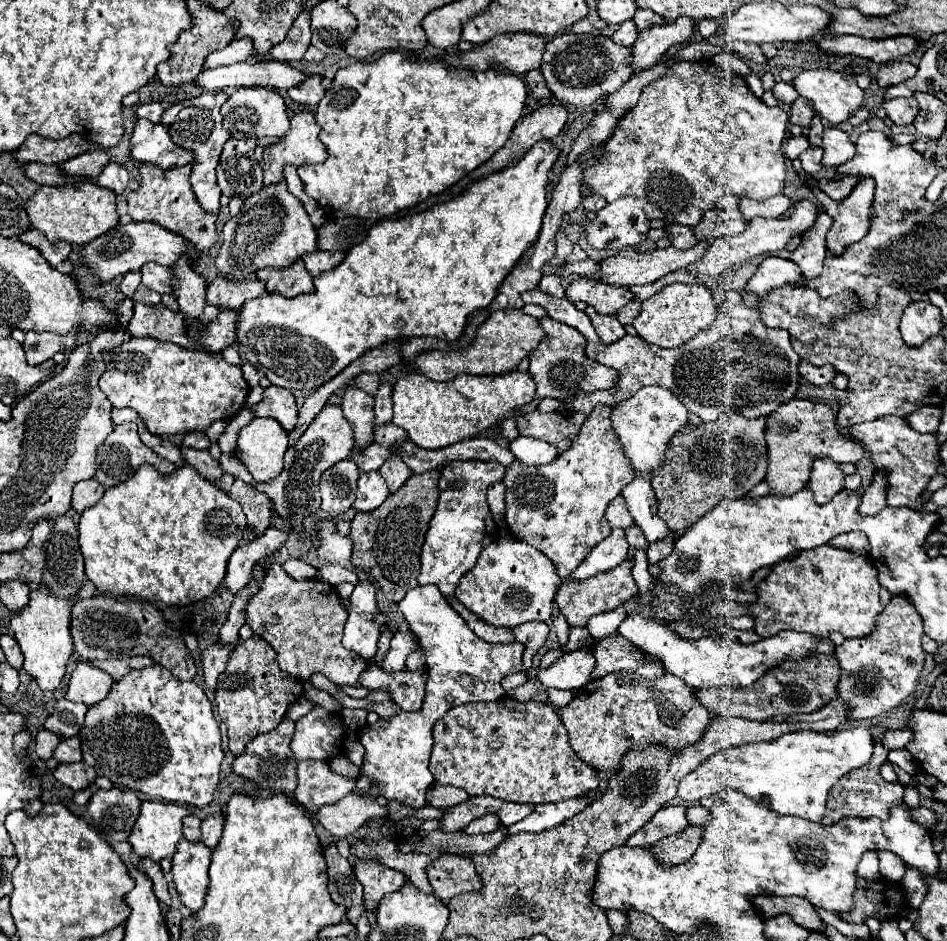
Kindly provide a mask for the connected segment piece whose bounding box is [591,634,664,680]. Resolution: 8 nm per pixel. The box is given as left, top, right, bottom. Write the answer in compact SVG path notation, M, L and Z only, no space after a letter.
M612 634L612 636L602 638L596 644L594 658L596 662L591 674L594 680L603 678L609 673L620 672L620 670L640 672L642 676L654 678L664 670L662 662L648 664L644 660L642 652L620 634Z

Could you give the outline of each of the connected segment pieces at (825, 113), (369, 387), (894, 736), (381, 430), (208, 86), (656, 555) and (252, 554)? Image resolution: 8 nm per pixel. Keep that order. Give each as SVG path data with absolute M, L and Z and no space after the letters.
M804 70L800 72L794 80L792 86L796 88L796 92L800 96L804 96L806 100L812 102L814 112L828 120L832 126L838 126L842 122L846 122L862 104L864 92L856 86L856 78L854 76L842 76L840 72L832 72L832 70Z
M362 372L356 380L354 380L354 384L360 388L360 390L364 390L364 392L368 392L368 394L376 394L376 390L378 390L378 386L380 386L380 378L378 378L378 374L368 374L368 372Z
M908 728L904 730L886 730L882 738L874 742L874 754L864 768L852 770L848 776L844 776L840 782L832 786L832 792L828 792L828 804L826 804L826 814L822 818L824 824L836 824L838 820L846 816L854 818L888 818L888 810L896 804L904 804L904 786L898 783L889 783L882 779L880 768L886 762L886 756L890 750L904 748L912 740L912 732Z
M388 422L384 426L376 426L374 436L376 436L378 444L396 444L396 442L408 438L408 434L402 428L398 428L396 424L392 424L392 422Z
M258 60L204 70L196 78L200 90L234 90L240 86L264 86L286 92L312 76L310 70L300 70L276 60Z
M662 540L660 544L650 544L650 548L646 552L648 554L648 562L650 564L658 564L662 558L670 556L672 548L674 548L674 540Z
M270 526L264 536L258 536L256 540L240 546L234 550L228 562L228 572L226 572L226 584L230 592L242 590L250 580L252 580L252 570L258 562L264 562L266 558L274 556L288 538L288 532L282 532L280 528Z

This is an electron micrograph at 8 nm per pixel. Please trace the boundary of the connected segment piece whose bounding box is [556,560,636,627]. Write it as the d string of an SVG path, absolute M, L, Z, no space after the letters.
M624 560L620 566L616 566L608 572L590 576L582 582L562 580L562 586L556 592L556 602L570 627L586 627L592 614L612 610L612 608L624 604L626 600L630 600L634 594L636 594L636 586L634 586L634 578L632 578L632 562Z

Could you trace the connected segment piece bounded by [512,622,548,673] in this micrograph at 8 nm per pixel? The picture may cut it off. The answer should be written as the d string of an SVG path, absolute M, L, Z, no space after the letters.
M526 622L526 624L520 624L520 626L512 628L512 634L516 636L518 642L522 642L526 646L522 658L522 672L528 673L530 668L532 668L532 658L534 658L536 650L540 646L544 646L544 642L546 642L548 626L544 622Z

